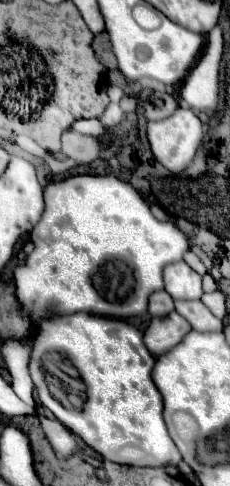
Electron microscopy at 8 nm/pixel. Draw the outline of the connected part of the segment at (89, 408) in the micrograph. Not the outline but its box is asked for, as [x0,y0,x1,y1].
[30,312,182,468]

